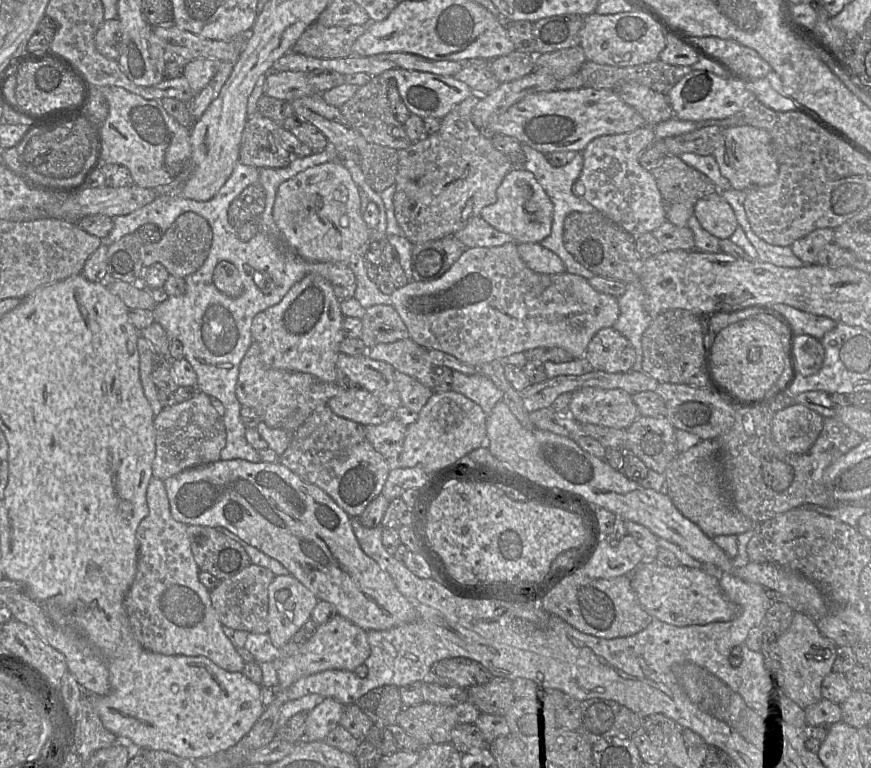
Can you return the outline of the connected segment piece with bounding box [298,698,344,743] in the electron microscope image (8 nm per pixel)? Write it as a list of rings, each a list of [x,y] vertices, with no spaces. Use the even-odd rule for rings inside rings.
[[[325,698],[308,712],[306,730],[298,743],[324,740],[339,725],[343,710],[344,705],[333,698]]]

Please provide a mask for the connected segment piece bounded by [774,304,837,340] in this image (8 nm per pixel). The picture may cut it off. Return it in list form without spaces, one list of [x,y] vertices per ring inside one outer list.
[[[775,304],[774,306],[791,321],[797,335],[809,335],[821,340],[837,324],[831,318],[800,311],[786,304]]]

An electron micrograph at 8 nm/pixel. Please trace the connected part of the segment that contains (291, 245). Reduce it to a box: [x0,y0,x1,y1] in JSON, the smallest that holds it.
[272,159,373,264]

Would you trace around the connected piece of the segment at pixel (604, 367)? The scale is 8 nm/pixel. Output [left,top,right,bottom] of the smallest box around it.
[584,327,636,372]

